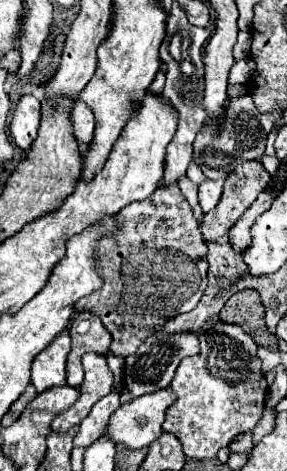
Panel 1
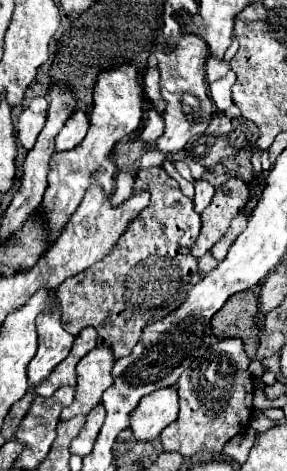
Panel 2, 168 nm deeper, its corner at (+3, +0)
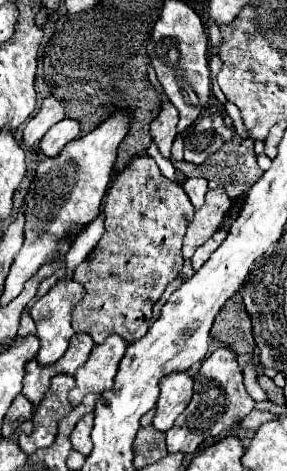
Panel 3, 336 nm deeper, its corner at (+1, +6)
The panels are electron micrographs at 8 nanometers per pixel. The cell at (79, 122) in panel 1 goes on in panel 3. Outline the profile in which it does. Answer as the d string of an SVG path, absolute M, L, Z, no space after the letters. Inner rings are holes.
M62 119L58 121L40 141L40 151L46 153L48 157L56 157L62 147L74 139L80 137L80 123L74 119Z

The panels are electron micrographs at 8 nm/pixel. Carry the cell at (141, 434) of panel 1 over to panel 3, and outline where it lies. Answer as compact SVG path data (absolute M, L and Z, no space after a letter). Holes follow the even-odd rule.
M170 373L160 381L160 395L156 401L156 415L152 425L158 431L168 431L176 417L186 409L192 397L192 377L186 373Z

